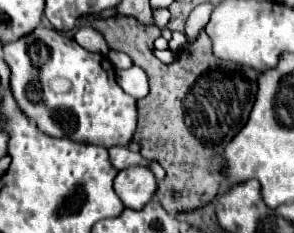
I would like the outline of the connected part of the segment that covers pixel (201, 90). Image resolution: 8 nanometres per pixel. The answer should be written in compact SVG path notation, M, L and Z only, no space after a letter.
M117 16L91 22L79 18L79 22L99 30L109 48L131 56L131 60L149 76L151 90L145 98L137 100L139 124L133 140L143 146L143 158L155 160L165 168L165 178L157 184L155 192L161 206L177 216L211 202L219 194L221 184L225 184L225 178L219 174L221 152L245 126L253 108L257 72L253 72L253 68L239 68L237 64L217 60L205 32L201 32L197 40L187 42L173 64L163 64L153 54L151 26L141 26L135 18Z

